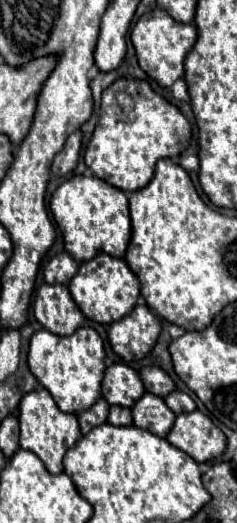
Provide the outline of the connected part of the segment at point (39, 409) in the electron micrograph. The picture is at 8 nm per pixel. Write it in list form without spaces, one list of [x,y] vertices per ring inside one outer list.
[[[37,389],[31,393],[25,393],[19,403],[19,425],[21,425],[21,449],[33,451],[47,467],[49,473],[61,473],[63,471],[63,455],[67,449],[71,449],[77,439],[81,437],[77,417],[73,413],[63,413],[51,393],[47,389]]]

